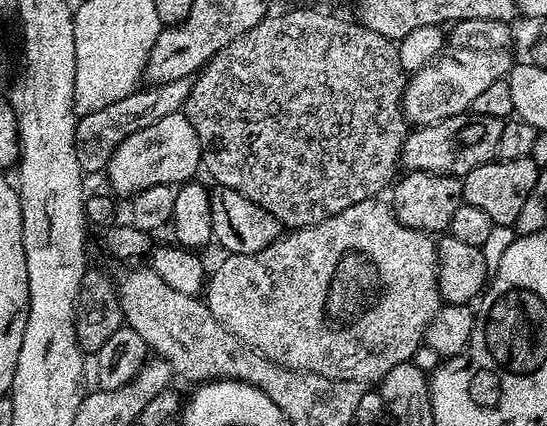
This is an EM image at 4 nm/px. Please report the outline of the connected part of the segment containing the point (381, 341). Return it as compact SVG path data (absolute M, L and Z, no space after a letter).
M374 198L355 202L355 206L347 206L347 210L323 222L286 231L271 246L255 254L226 255L224 257L226 260L214 272L212 269L203 292L203 299L208 304L211 314L215 314L218 322L248 348L253 348L260 356L265 356L271 362L282 364L285 368L293 368L297 372L319 374L323 378L332 380L379 382L387 374L387 370L395 370L395 366L410 363L416 357L413 355L416 354L417 347L419 349L422 347L429 323L436 318L443 307L437 285L437 246L430 233L404 228L399 218L395 218L392 207L386 201L384 204L383 201L384 199Z

